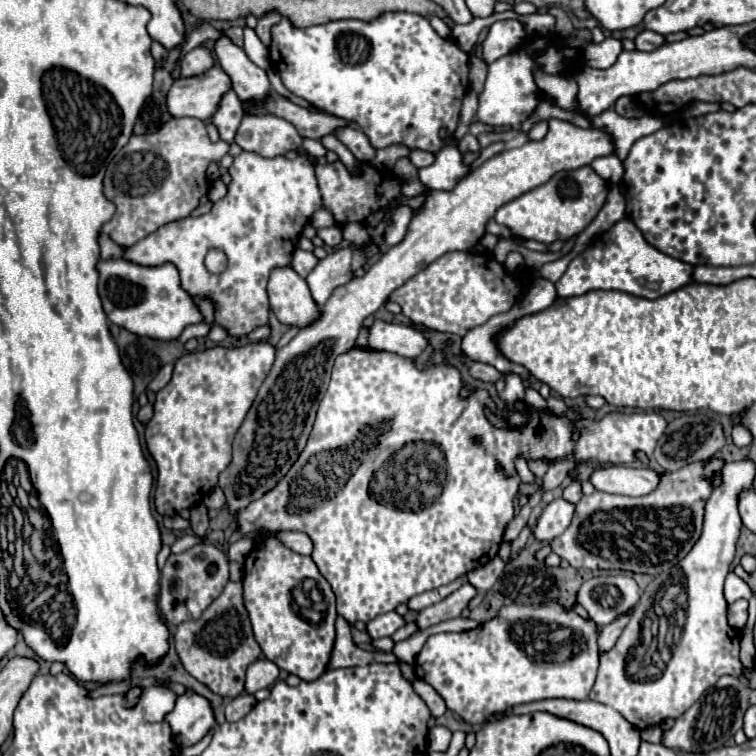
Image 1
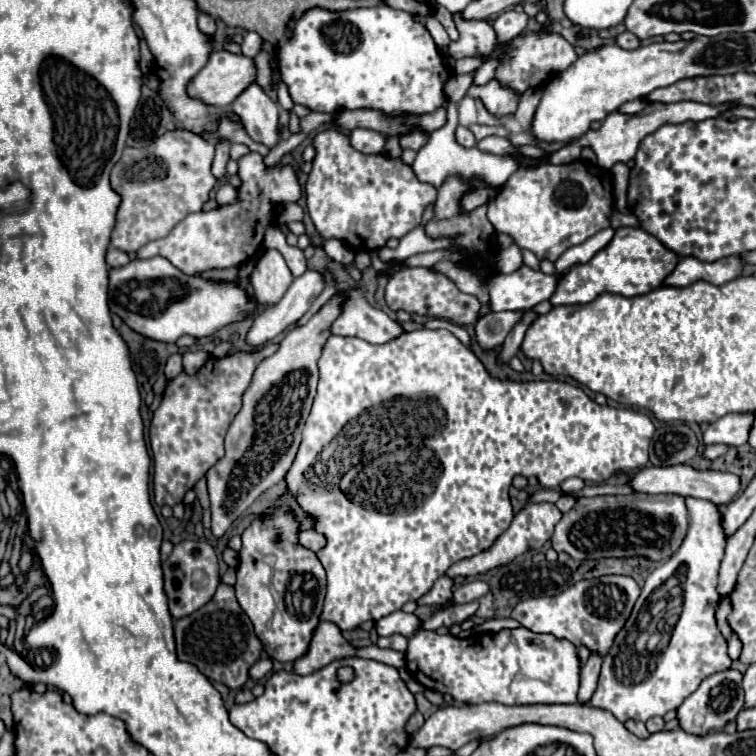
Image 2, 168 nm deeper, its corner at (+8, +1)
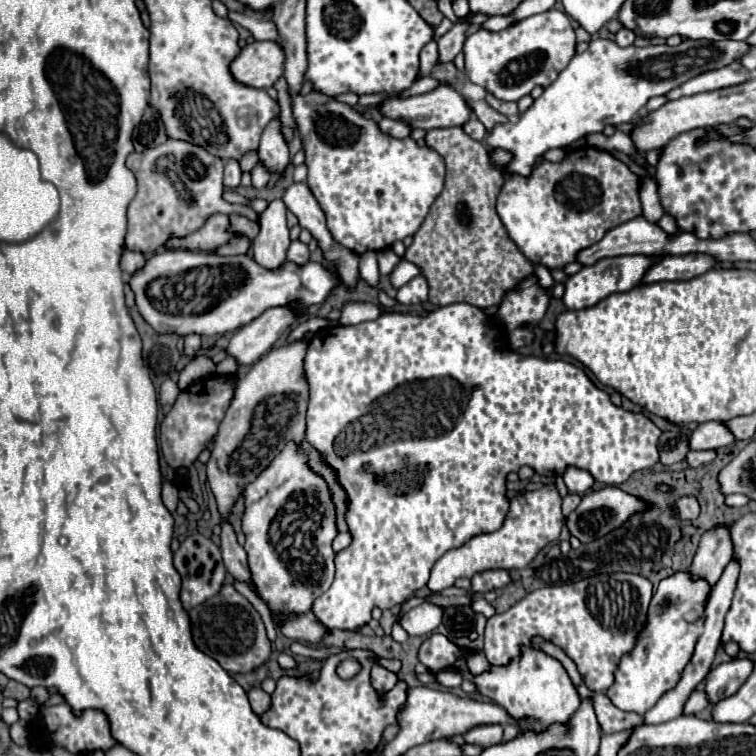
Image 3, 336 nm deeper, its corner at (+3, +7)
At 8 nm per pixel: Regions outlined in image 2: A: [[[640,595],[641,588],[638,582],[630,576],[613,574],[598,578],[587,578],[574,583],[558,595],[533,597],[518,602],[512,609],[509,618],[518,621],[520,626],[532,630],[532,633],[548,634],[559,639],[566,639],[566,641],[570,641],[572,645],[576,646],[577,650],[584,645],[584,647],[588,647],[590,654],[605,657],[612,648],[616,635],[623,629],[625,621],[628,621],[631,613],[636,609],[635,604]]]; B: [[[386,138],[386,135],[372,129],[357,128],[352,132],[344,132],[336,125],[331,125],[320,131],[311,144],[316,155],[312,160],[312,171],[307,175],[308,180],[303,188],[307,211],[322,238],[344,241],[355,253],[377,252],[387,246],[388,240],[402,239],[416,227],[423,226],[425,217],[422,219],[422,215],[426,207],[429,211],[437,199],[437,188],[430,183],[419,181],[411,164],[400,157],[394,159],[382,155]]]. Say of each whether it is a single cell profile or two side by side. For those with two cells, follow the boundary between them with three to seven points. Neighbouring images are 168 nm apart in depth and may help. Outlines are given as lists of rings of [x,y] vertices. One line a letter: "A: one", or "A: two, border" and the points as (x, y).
A: one
B: two, border (349, 132), (348, 139), (357, 150), (364, 153), (381, 152)

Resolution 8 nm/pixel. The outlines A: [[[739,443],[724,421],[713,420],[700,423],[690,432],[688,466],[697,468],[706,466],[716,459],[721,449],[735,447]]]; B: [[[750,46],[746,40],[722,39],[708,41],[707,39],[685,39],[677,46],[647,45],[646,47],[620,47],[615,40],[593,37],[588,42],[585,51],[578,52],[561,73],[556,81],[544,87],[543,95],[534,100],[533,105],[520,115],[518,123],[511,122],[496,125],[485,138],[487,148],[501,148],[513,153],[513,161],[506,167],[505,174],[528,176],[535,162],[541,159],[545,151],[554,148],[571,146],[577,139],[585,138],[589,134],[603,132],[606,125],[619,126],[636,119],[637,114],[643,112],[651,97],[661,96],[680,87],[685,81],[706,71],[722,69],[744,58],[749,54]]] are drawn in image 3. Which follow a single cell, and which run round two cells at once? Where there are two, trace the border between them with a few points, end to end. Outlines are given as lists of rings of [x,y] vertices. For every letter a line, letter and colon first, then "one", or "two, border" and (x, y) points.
A: two, border (690, 450), (714, 448), (718, 451)
B: one

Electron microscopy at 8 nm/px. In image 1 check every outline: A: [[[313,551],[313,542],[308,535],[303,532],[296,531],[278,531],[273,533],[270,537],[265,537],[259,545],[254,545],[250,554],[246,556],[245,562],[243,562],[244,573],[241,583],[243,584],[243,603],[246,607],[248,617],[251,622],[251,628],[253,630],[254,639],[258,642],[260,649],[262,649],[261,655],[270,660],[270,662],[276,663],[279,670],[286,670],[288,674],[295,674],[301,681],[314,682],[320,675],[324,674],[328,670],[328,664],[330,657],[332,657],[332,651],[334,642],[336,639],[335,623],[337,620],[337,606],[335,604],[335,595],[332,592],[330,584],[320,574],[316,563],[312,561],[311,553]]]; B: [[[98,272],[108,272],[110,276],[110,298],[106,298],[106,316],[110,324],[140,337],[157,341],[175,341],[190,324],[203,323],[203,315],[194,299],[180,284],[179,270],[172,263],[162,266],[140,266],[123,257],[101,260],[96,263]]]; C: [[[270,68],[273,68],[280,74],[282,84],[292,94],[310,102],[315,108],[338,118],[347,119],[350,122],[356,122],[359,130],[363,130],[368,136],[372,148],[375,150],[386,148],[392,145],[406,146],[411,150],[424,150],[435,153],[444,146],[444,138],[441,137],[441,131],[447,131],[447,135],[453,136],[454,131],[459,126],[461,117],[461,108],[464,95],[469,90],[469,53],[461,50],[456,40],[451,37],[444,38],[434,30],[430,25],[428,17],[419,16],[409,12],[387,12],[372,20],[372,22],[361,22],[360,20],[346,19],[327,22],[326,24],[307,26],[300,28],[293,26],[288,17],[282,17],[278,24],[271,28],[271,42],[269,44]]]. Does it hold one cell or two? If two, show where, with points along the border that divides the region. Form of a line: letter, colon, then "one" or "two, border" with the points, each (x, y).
A: two, border (270, 536), (275, 537), (296, 552), (310, 556)
B: one
C: one

